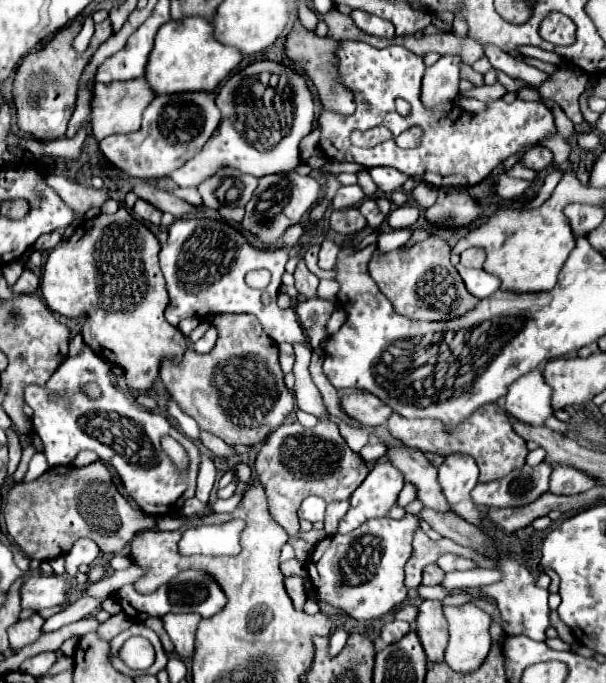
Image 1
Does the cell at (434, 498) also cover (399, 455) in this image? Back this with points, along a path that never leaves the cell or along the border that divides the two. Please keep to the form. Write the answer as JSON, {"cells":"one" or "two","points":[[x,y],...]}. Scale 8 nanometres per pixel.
{"cells":"one","points":[[421,474]]}

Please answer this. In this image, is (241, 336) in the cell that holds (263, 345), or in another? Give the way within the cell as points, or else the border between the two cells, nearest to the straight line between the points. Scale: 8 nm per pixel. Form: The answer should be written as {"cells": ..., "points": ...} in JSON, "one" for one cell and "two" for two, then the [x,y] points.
{"cells":"one","points":[[252,346]]}

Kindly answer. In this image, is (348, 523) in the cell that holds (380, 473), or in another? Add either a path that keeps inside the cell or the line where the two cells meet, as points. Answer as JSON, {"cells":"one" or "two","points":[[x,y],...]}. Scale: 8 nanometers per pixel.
{"cells":"one","points":[[357,512]]}

